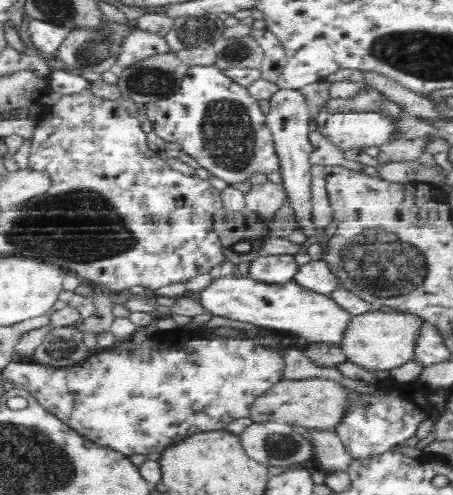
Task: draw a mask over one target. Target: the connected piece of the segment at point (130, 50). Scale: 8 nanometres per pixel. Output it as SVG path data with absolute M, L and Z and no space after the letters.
M135 27L124 40L124 48L122 48L122 54L118 56L118 64L124 68L140 59L170 52L172 50L166 35Z

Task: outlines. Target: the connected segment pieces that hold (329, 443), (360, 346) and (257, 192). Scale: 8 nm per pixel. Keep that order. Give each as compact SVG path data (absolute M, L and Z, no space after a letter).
M308 430L313 447L313 462L332 472L348 472L355 458L348 452L337 432L329 430Z
M368 311L351 315L339 340L340 350L346 356L348 364L354 364L366 372L390 371L412 360L415 332L421 324L422 319L412 313Z
M267 181L264 184L252 185L245 193L245 208L258 212L267 222L282 208L285 188L283 183Z

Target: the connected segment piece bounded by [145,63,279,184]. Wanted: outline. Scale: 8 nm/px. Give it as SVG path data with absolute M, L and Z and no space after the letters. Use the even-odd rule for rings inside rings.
M189 65L181 87L167 98L146 105L155 133L166 142L180 144L200 166L228 184L244 182L254 173L279 168L271 130L258 101L247 86L230 78L218 65Z

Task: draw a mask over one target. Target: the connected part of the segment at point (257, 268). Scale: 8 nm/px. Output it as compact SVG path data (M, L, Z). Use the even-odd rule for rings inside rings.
M266 254L249 260L247 277L268 284L293 281L298 265L292 255Z

